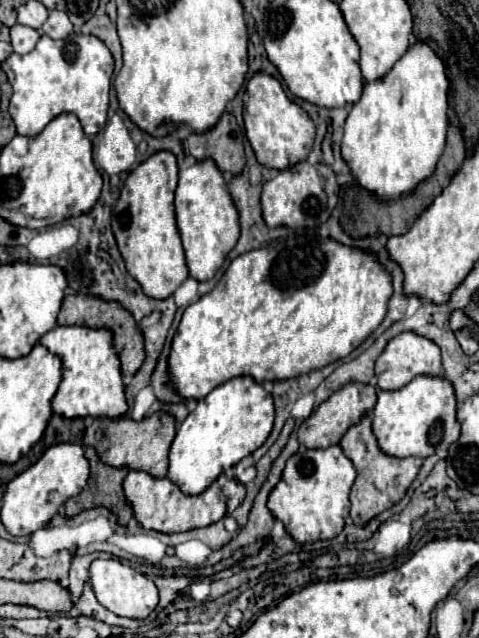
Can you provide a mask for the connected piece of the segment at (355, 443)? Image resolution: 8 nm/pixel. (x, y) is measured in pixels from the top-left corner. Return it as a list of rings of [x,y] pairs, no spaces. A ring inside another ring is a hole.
[[[363,417],[359,425],[351,427],[343,435],[339,445],[341,445],[343,453],[351,459],[351,463],[357,471],[357,479],[355,479],[353,489],[351,489],[351,519],[357,527],[367,525],[373,517],[377,517],[385,509],[397,505],[405,497],[411,483],[415,481],[419,467],[423,463],[421,459],[415,459],[415,457],[395,459],[395,457],[383,455],[383,451],[377,445],[377,439],[371,431],[371,419],[369,417]]]

